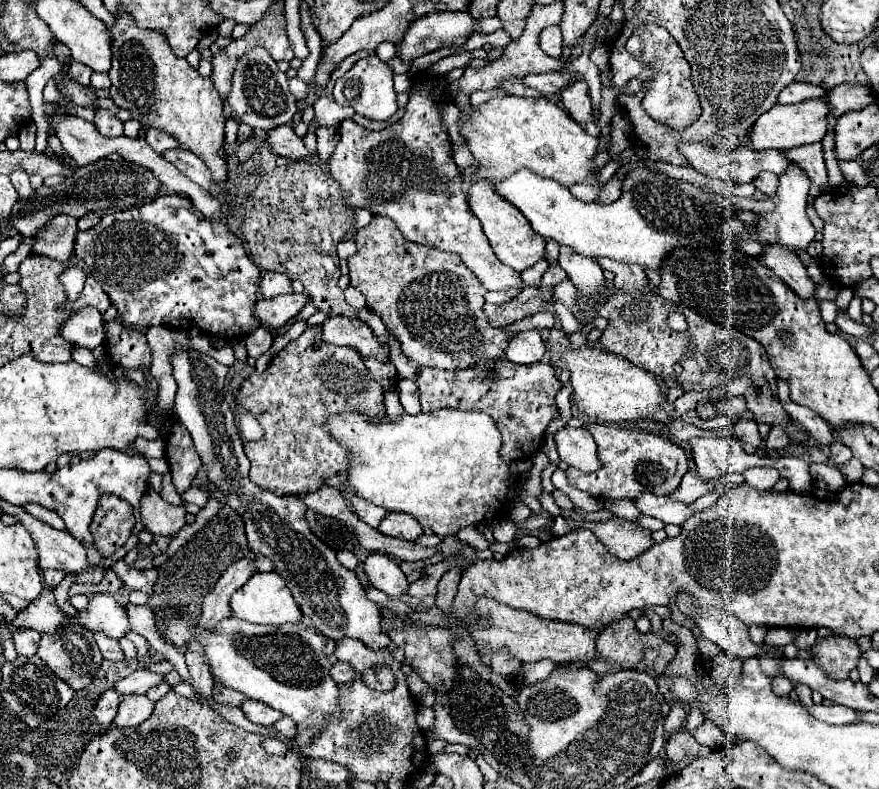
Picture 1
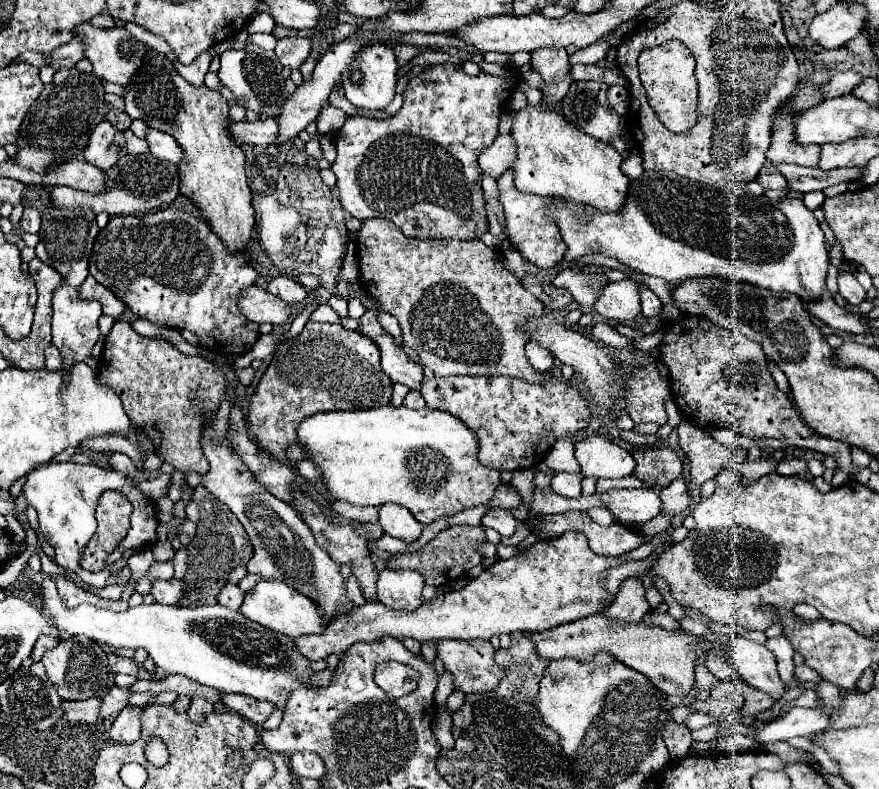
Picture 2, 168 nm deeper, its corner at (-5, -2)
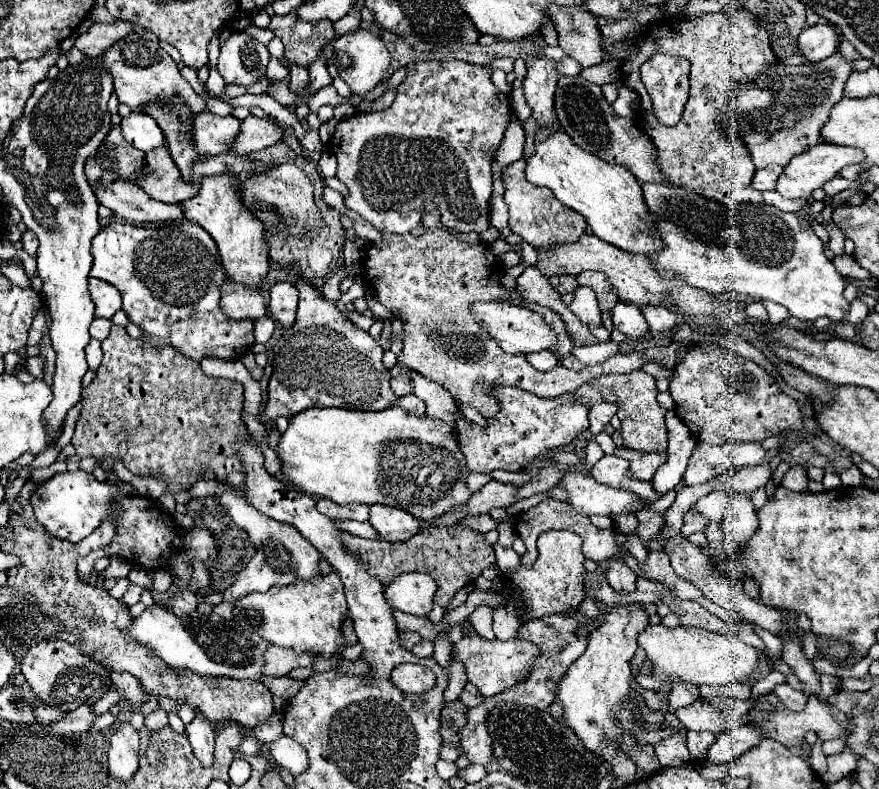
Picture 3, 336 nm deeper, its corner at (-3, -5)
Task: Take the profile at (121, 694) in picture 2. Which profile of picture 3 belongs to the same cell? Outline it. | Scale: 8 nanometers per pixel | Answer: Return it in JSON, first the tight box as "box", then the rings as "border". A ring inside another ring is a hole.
{"box":[49,705,95,735],"border":[[[81,705],[79,709],[67,713],[67,717],[63,721],[57,721],[57,723],[51,723],[49,725],[49,731],[55,733],[55,735],[65,735],[65,731],[89,731],[89,727],[93,725],[95,721],[95,715],[91,711],[89,705]]]}

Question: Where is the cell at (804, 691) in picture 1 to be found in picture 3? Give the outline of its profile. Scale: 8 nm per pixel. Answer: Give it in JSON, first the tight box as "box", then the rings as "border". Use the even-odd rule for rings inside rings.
{"box":[753,625,781,659],"border":[[[753,625],[753,631],[765,641],[765,645],[767,645],[767,649],[769,649],[769,653],[775,657],[775,659],[781,659],[781,641],[779,641],[779,637],[775,637],[773,633],[767,633],[767,629],[759,629],[757,625]]]}

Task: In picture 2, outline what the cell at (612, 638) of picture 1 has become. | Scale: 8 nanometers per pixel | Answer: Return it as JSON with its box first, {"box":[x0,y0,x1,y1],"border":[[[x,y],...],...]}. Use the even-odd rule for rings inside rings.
{"box":[605,578,649,622],"border":[[[629,578],[621,584],[621,590],[617,594],[617,600],[605,610],[605,616],[609,620],[617,622],[639,622],[643,614],[649,610],[649,604],[645,600],[643,584],[637,578]]]}

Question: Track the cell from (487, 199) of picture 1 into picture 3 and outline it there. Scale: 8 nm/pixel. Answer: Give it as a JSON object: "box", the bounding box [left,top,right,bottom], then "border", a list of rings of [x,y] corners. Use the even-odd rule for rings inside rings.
{"box":[503,159,585,249],"border":[[[519,159],[503,169],[505,181],[505,203],[509,205],[509,227],[513,233],[523,237],[535,249],[549,249],[559,243],[573,243],[585,233],[585,217],[575,213],[571,207],[559,203],[551,189],[535,187],[525,179],[525,161]]]}

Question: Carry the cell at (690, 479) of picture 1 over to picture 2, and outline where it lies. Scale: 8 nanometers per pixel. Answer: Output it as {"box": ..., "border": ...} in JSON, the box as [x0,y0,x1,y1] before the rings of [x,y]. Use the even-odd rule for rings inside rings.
{"box":[659,478,691,516],"border":[[[677,478],[667,488],[663,488],[659,496],[663,502],[663,514],[671,514],[671,516],[683,512],[691,502],[691,494],[689,494],[687,482],[683,478]]]}

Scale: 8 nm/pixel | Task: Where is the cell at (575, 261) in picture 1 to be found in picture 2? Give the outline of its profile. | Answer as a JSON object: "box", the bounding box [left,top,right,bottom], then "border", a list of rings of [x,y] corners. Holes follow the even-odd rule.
{"box":[593,278,641,320],"border":[[[631,278],[607,282],[597,294],[593,310],[607,320],[635,320],[641,314],[637,282]]]}

